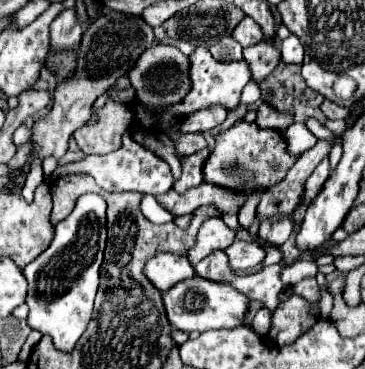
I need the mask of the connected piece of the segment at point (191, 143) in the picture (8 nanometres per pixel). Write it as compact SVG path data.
M200 132L198 134L182 134L180 140L174 142L174 146L176 146L176 152L186 156L186 154L194 154L198 150L204 150L206 140L204 140L204 136Z

